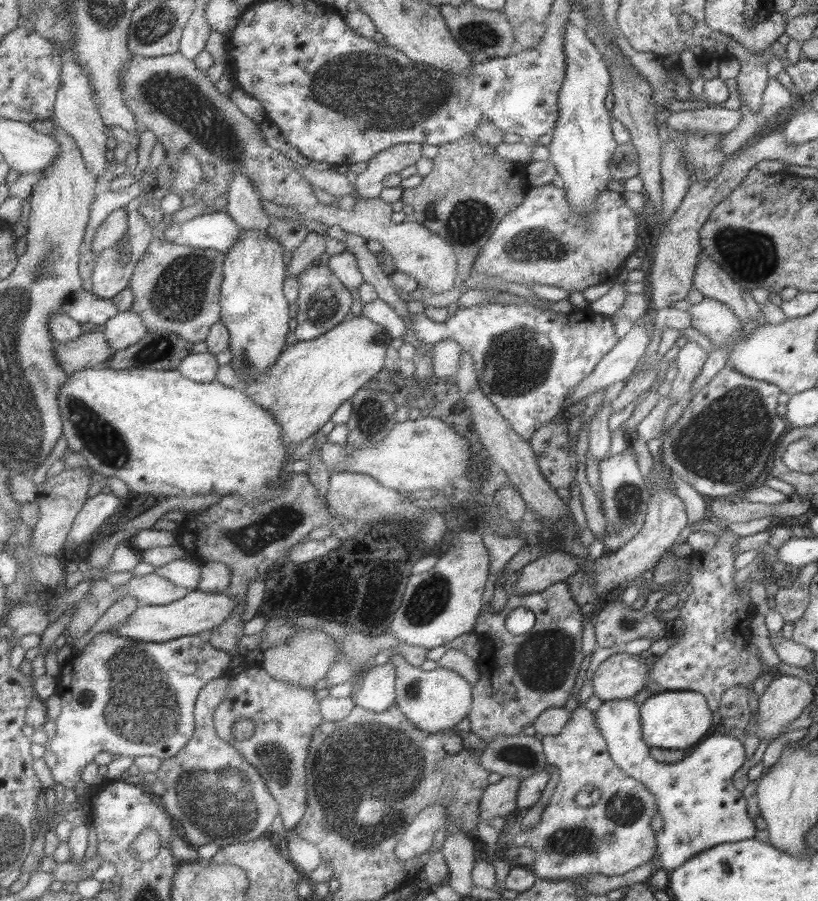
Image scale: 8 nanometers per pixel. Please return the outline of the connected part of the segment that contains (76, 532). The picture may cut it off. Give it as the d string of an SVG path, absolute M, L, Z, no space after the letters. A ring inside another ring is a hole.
M100 493L89 498L75 519L72 531L69 533L64 550L79 548L95 537L111 520L113 514L121 506L121 498L113 493Z

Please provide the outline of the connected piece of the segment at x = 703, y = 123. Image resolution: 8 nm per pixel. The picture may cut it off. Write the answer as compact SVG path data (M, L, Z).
M708 107L669 113L665 118L668 131L705 131L723 135L737 125L740 111Z

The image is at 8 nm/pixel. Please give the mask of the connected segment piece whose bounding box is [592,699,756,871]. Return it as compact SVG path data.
M632 699L603 701L592 714L611 760L653 795L657 814L663 819L661 830L653 833L661 868L670 871L712 846L753 838L756 828L747 816L746 800L731 784L735 770L745 760L741 740L713 734L681 760L665 764L651 758L641 738L639 704Z

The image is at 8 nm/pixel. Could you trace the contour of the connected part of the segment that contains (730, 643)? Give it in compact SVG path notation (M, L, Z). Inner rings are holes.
M725 529L724 533L717 537L716 545L711 550L701 552L701 556L699 556L701 562L691 562L691 566L693 566L691 568L693 578L690 578L691 593L686 598L683 607L679 609L677 616L677 618L682 620L685 629L679 631L679 634L675 633L673 635L673 637L680 638L679 641L671 645L661 655L661 658L658 656L658 659L655 659L655 662L651 664L651 672L649 672L649 681L657 684L660 690L674 691L686 689L690 692L701 694L705 698L707 707L711 712L718 710L720 699L725 690L737 685L750 687L755 678L763 674L761 662L753 654L745 650L750 639L749 623L752 616L757 614L752 607L752 602L748 595L748 582L772 583L782 574L775 567L771 571L771 576L769 576L771 579L768 580L767 575L765 576L759 570L756 570L750 574L745 582L733 583L732 577L736 571L733 568L733 560L737 556L736 552L734 552L734 544L738 538L739 536ZM740 587L743 587L743 593L738 595L737 590Z

